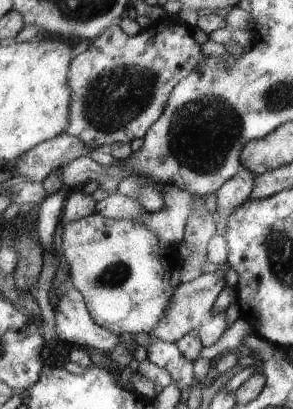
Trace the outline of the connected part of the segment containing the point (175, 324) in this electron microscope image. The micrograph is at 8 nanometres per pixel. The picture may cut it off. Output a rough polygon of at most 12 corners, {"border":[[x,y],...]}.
{"border":[[228,261],[175,288],[151,335],[176,344],[199,330],[225,287]]}

